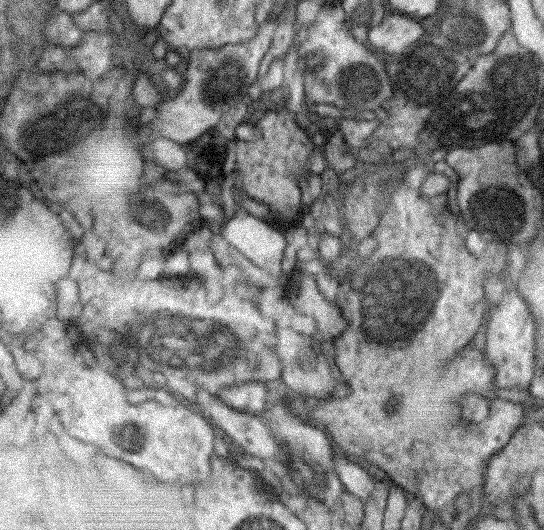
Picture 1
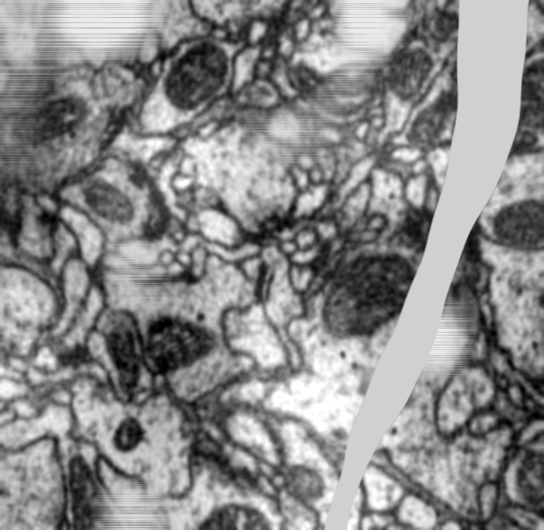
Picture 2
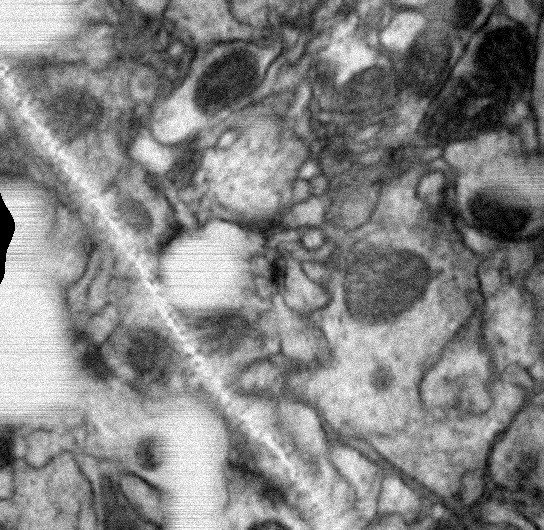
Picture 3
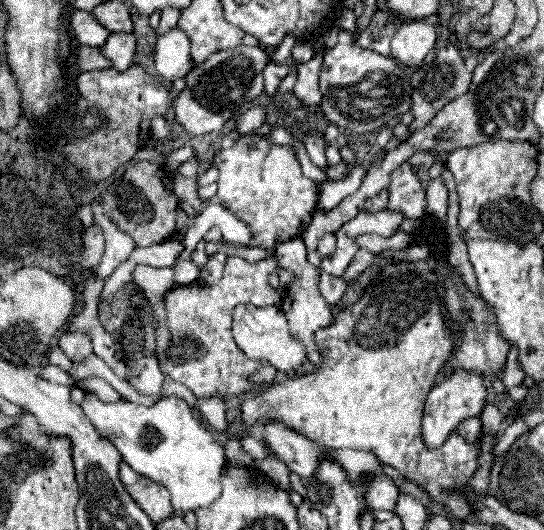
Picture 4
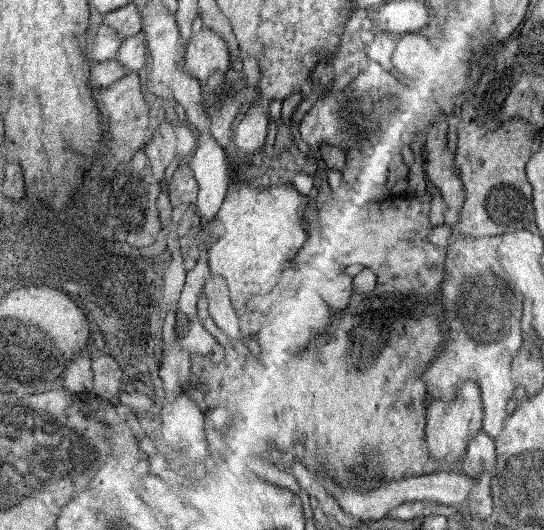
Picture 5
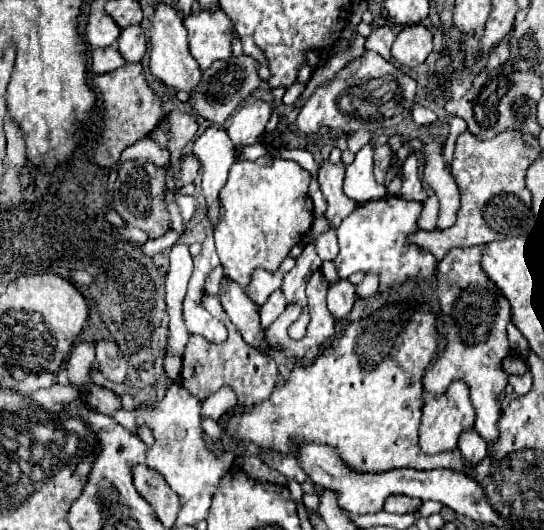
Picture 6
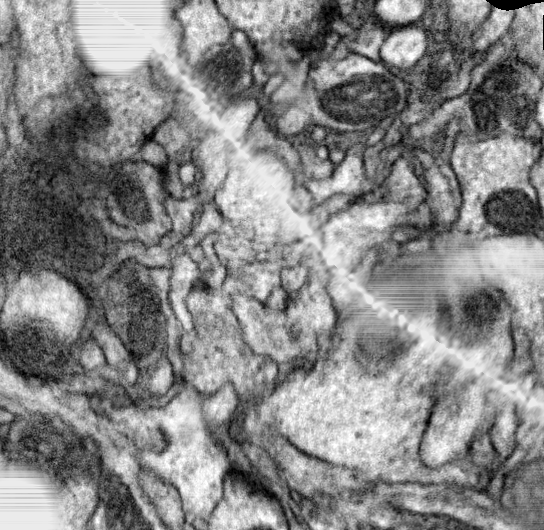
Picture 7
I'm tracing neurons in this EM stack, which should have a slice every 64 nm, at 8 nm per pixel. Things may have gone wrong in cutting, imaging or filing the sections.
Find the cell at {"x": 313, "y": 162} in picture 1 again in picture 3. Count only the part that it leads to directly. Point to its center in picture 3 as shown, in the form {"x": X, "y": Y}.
{"x": 309, "y": 169}

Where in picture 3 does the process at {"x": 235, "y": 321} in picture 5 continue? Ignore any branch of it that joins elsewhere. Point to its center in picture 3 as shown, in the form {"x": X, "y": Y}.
{"x": 297, "y": 340}

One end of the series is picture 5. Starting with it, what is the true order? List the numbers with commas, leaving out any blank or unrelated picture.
5, 6, 7, 4, 2, 3, 1

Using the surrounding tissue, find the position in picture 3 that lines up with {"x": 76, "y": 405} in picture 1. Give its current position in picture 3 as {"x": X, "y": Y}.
{"x": 89, "y": 421}

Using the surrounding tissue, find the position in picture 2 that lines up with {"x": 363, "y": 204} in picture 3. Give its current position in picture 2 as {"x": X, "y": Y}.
{"x": 356, "y": 201}

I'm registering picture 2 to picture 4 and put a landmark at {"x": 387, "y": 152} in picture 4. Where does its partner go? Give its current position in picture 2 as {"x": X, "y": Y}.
{"x": 369, "y": 147}

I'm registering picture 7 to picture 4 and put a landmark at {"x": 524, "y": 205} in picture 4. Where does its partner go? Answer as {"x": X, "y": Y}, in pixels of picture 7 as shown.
{"x": 529, "y": 200}

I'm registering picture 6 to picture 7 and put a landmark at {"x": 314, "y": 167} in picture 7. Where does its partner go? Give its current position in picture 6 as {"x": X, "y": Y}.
{"x": 327, "y": 169}

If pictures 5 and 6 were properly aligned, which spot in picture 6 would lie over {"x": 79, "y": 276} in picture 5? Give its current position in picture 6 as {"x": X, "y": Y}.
{"x": 85, "y": 264}

